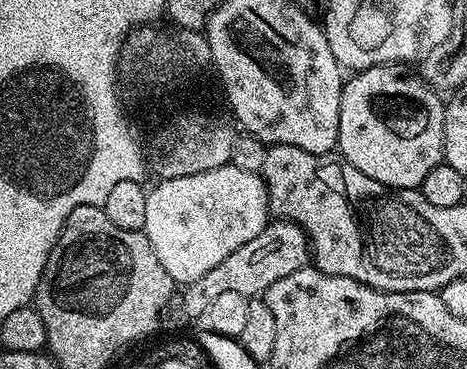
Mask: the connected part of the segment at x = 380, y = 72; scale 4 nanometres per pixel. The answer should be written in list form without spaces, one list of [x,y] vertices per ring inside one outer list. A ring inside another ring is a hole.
[[[403,64],[374,66],[352,73],[343,83],[341,92],[341,120],[339,121],[338,153],[357,172],[365,172],[373,180],[393,190],[413,190],[419,187],[437,168],[443,157],[445,136],[445,102],[431,86],[426,86],[417,75]]]

